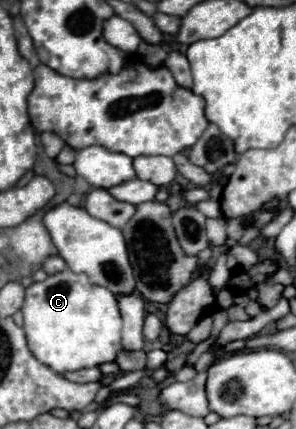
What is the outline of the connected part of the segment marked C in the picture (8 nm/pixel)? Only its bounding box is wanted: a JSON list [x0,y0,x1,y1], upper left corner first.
[21,270,121,374]

